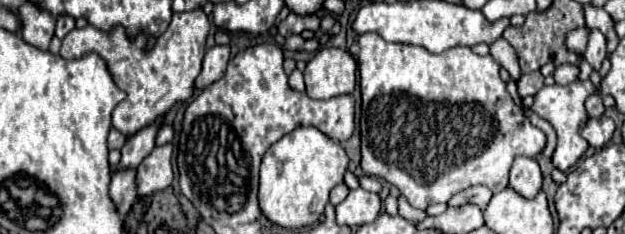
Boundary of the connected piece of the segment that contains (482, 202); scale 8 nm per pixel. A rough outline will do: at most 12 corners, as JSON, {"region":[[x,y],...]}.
{"region":[[475,185],[451,197],[447,205],[473,203],[485,209],[493,197],[485,185]]}

